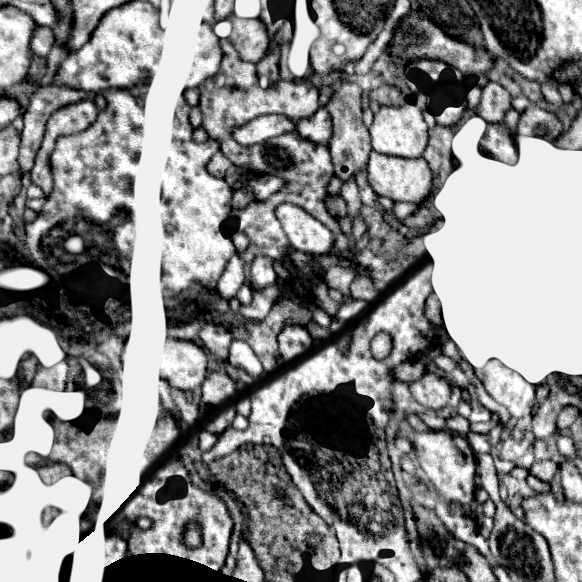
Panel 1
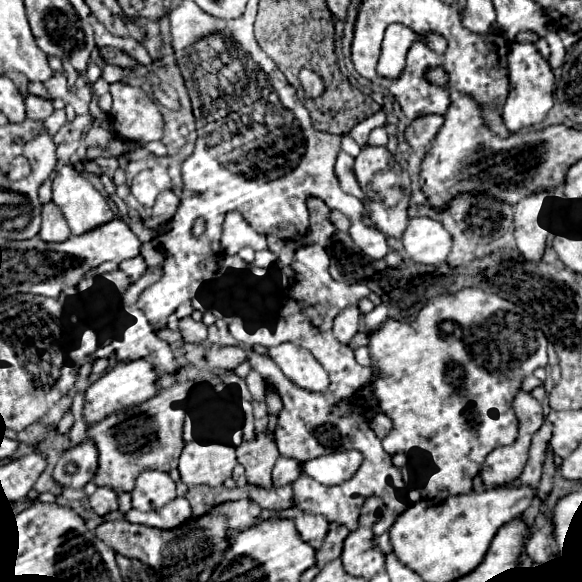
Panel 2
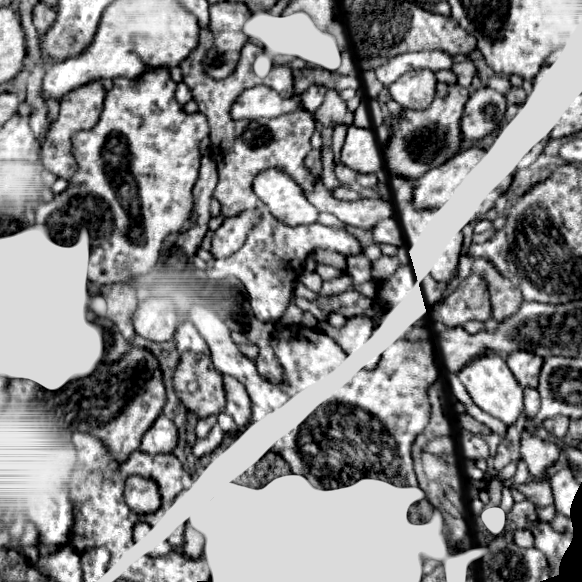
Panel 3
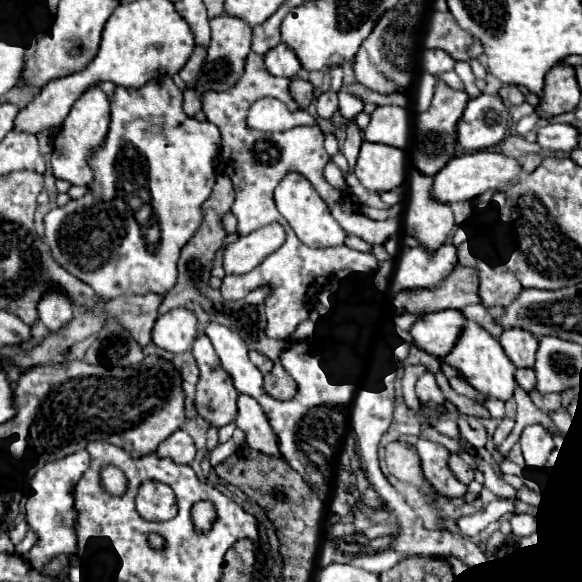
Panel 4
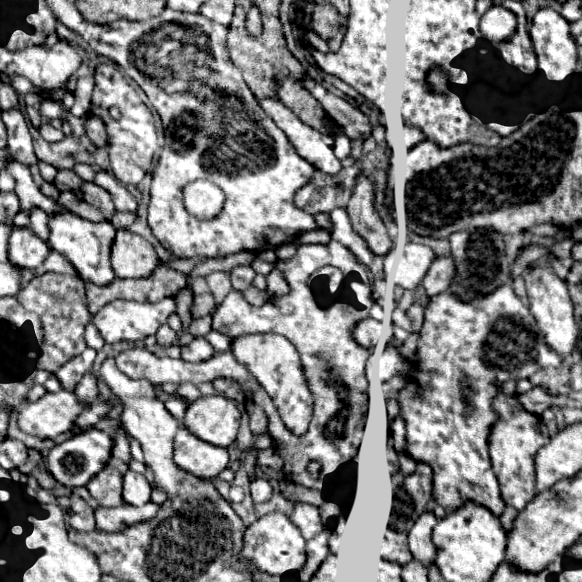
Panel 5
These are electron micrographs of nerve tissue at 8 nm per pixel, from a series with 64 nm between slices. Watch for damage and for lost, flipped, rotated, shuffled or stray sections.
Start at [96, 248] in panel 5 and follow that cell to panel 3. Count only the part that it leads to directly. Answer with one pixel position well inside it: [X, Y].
[491, 386]

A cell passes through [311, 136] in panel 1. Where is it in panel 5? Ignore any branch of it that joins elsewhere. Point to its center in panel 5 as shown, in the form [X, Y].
[261, 491]

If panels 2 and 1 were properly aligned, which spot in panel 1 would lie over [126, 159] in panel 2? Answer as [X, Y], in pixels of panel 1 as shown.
[459, 418]

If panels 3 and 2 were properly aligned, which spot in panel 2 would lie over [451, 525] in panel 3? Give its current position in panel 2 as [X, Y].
[156, 62]

